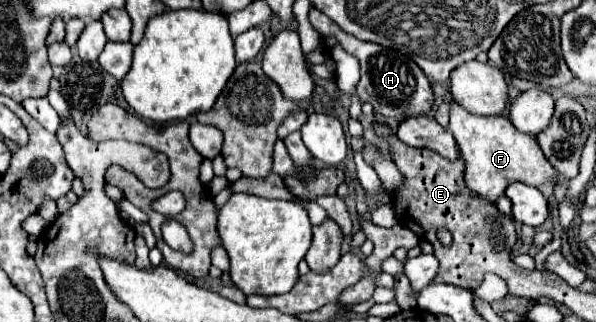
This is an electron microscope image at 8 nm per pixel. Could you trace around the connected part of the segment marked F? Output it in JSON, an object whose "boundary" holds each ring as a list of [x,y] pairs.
{"boundary":[[[451,100],[451,124],[461,158],[465,160],[465,182],[469,190],[475,190],[481,198],[497,200],[505,188],[513,182],[522,182],[530,186],[555,184],[557,172],[541,152],[537,140],[519,132],[507,116],[475,116],[469,114],[463,106]]]}

